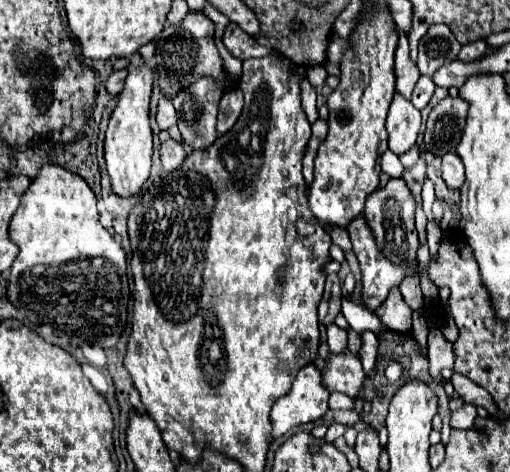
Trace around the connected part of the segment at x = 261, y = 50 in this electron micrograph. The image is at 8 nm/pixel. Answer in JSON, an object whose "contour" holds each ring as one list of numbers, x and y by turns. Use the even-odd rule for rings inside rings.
{"contour":[[229,24,225,28,223,34,223,44,227,46,227,50,239,58,239,60,247,60,247,58,261,58,267,56,271,50,257,44,257,40,253,36,249,36,247,32,243,32,237,24]]}

